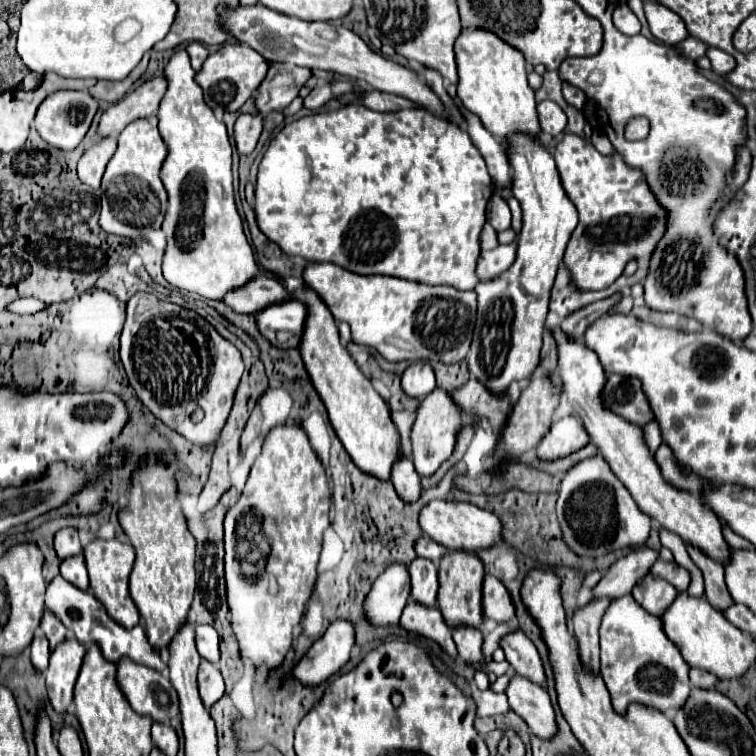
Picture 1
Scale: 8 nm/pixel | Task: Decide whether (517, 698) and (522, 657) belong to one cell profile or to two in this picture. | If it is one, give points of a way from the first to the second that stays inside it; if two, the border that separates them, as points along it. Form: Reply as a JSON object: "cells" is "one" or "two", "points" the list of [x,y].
{"cells":"two","points":[[511,672],[524,675],[526,678],[528,678],[528,680],[531,680],[532,682],[535,682],[536,684],[539,684],[540,686],[544,687]]}

